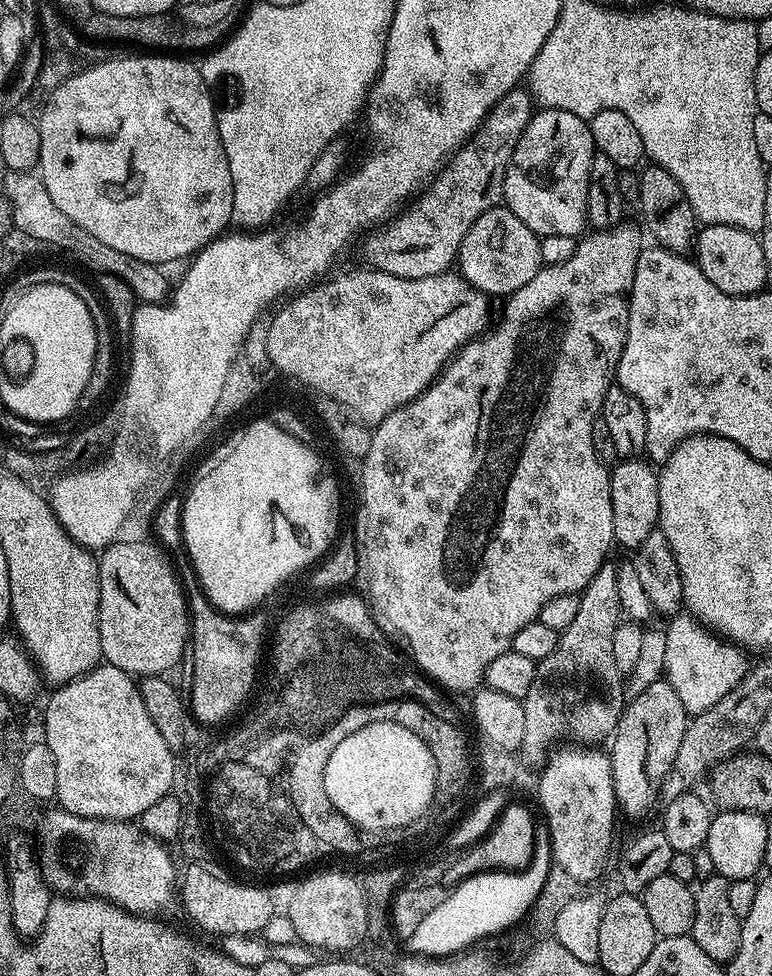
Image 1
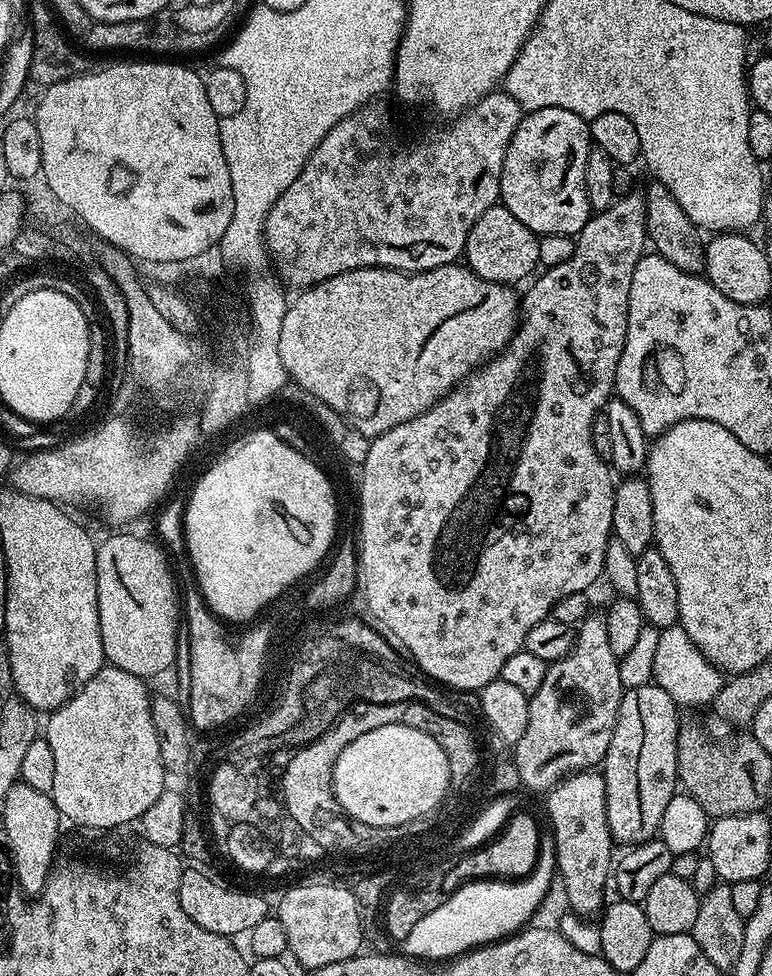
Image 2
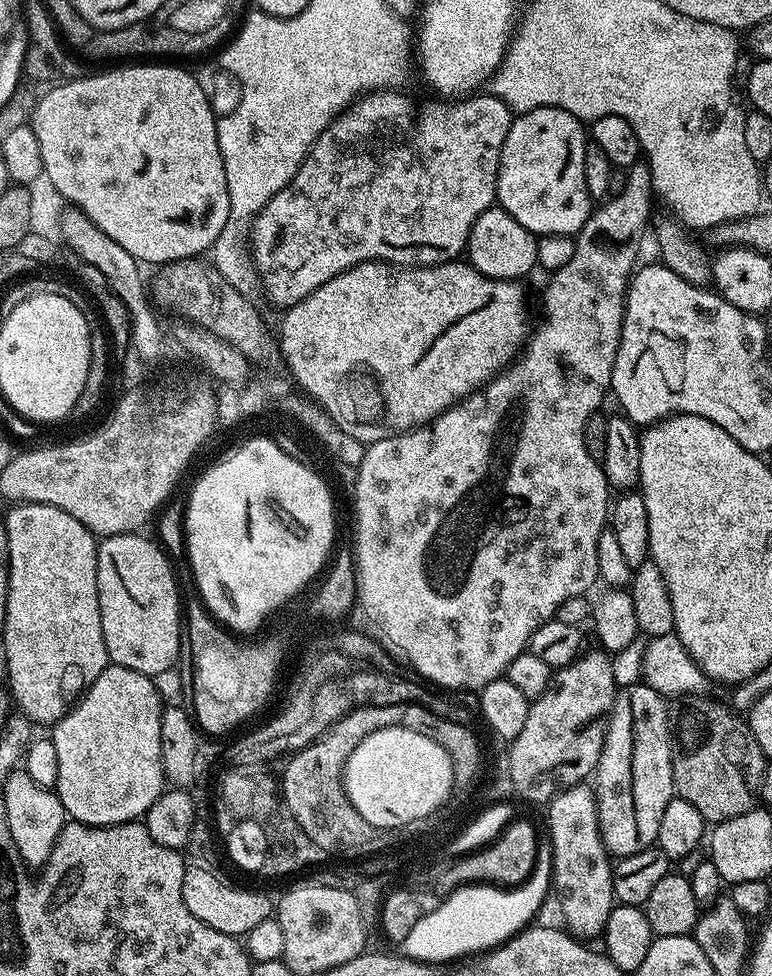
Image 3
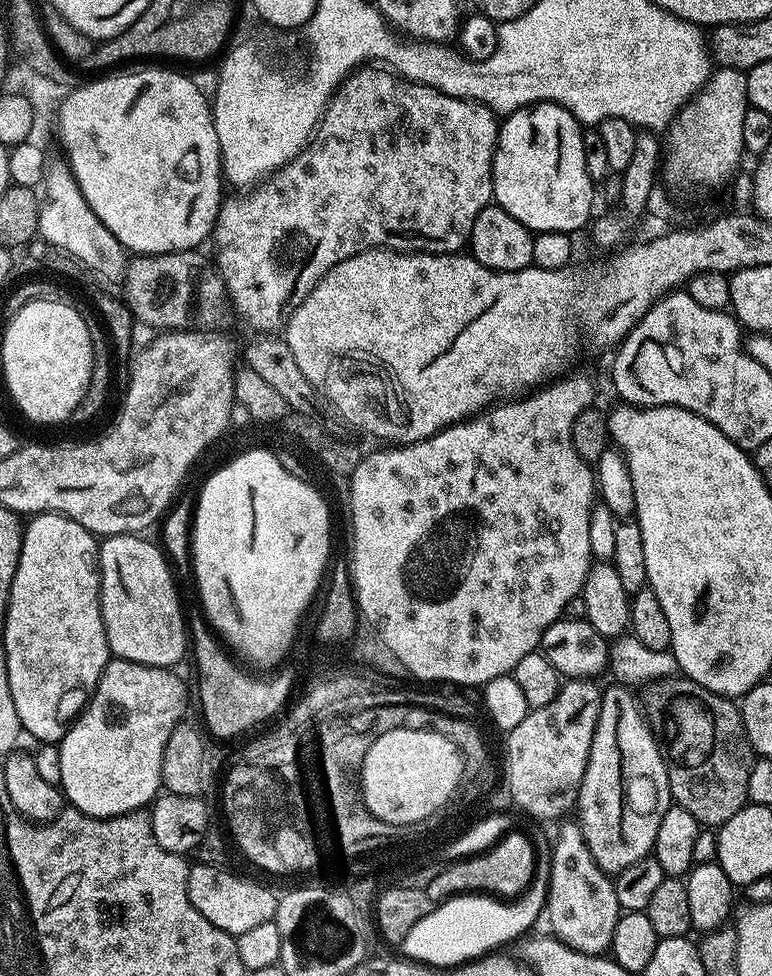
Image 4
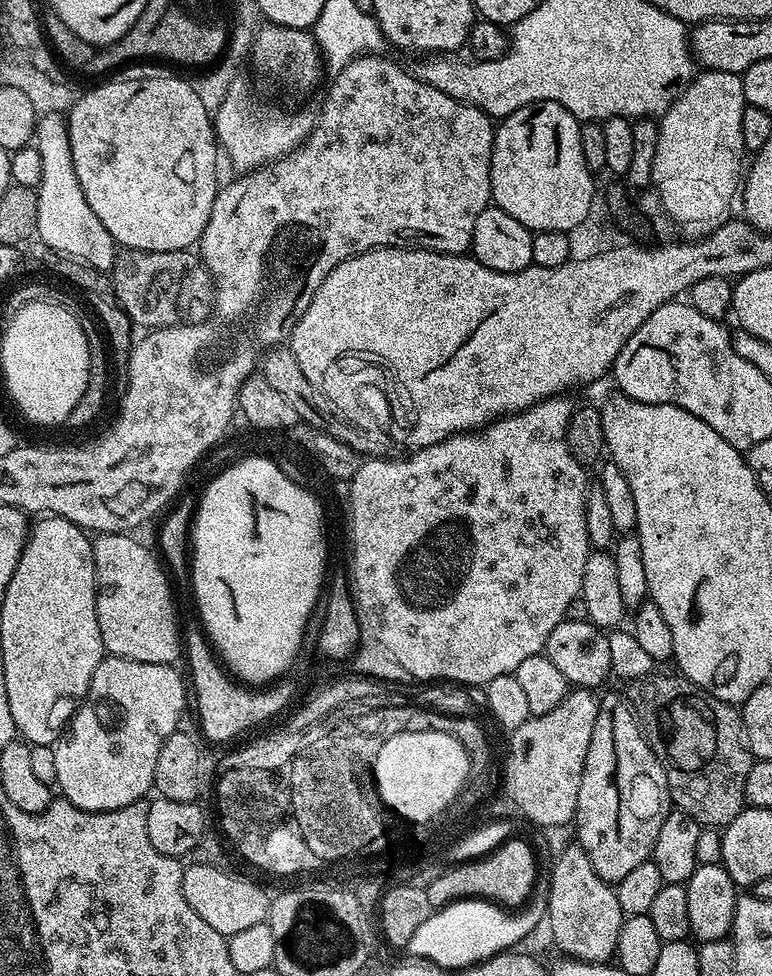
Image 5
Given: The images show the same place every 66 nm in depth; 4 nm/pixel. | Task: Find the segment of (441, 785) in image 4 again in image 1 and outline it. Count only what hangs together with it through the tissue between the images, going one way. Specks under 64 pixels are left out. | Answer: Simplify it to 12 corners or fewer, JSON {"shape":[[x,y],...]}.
{"shape":[[387,718],[326,763],[330,802],[379,830],[435,794],[435,758]]}

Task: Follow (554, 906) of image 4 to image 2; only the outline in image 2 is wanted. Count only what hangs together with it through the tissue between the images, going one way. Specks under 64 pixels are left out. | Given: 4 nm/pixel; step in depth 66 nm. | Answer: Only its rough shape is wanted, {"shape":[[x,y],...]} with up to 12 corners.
{"shape":[[604,777],[546,796],[567,907],[595,917],[614,868]]}

